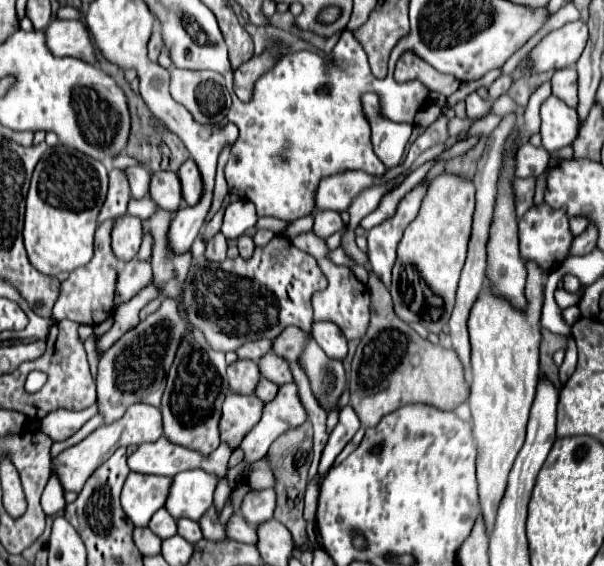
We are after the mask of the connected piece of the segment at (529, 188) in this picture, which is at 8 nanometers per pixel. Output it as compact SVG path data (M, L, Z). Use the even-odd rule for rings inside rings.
M525 177L525 179L515 181L517 217L521 217L533 205L533 195L535 195L535 179L533 177Z

